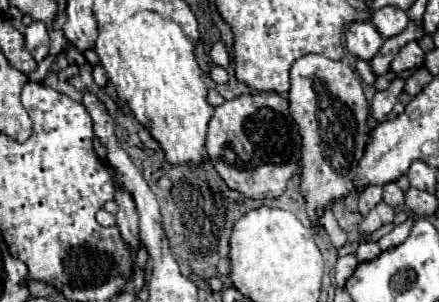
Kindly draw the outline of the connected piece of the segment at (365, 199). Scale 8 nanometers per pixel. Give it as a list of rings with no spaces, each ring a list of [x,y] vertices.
[[[368,185],[362,193],[360,193],[360,205],[358,211],[360,215],[366,215],[374,205],[378,205],[382,201],[382,187],[380,185]]]

